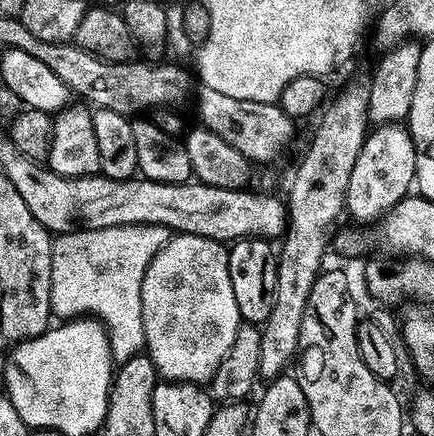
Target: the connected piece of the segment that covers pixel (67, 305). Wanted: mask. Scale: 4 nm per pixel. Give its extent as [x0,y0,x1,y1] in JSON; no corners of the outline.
[50,224,174,365]

